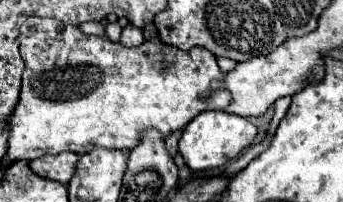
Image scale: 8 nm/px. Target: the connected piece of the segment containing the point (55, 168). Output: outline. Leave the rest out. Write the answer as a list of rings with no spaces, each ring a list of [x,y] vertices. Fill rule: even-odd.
[[[60,153],[60,155],[52,155],[52,157],[34,159],[34,161],[30,161],[30,167],[34,173],[44,175],[46,179],[54,179],[54,181],[66,185],[76,171],[78,159],[80,159],[80,155],[76,155],[76,153]]]

